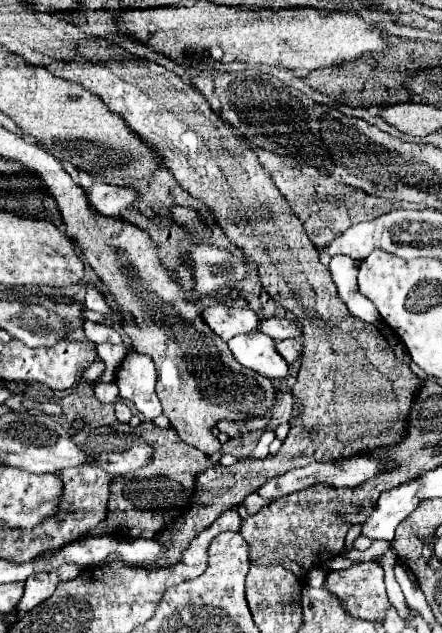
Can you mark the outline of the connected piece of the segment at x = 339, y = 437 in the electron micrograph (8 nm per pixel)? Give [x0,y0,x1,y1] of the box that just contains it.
[16,19,422,569]

